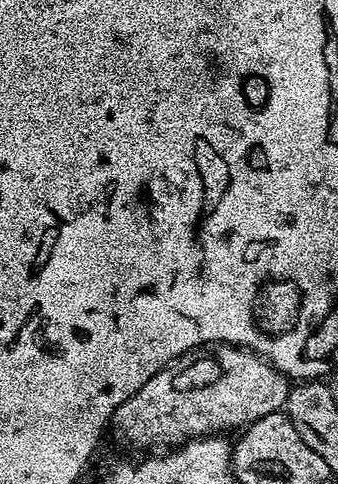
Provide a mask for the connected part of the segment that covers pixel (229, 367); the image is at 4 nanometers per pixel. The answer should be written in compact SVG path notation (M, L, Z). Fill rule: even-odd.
M210 343L194 347L192 351L173 359L163 370L155 373L155 377L151 377L151 381L147 381L143 389L127 397L127 401L123 401L123 405L115 409L111 431L113 427L114 433L133 447L161 449L166 445L180 445L188 443L190 439L244 429L259 421L259 417L267 417L267 413L282 410L290 390L291 383L287 376L282 371L275 370L261 355L246 347L233 347L229 343Z

